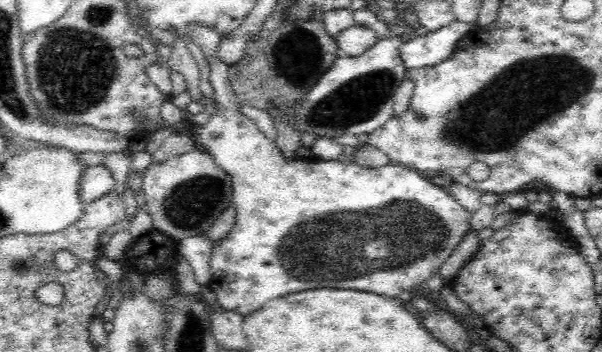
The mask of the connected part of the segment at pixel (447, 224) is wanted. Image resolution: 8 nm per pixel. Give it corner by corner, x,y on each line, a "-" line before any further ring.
190,23
187,36
190,41
201,47
203,54
210,64
209,81
214,89
214,100
223,107
221,112
211,114
210,119
198,127
198,129
188,129
191,137
195,141
195,145
200,149
205,149
211,155
220,169
230,175
233,191
233,206
236,208
235,224
230,233
213,245
213,252
210,258
211,267
211,283
207,296
215,304
227,309
235,311
240,315
246,316
262,305
268,303
272,299
284,297
284,295
296,293
298,291
306,291
310,289
322,289
322,287
332,287
338,289
358,289
358,291
372,291
378,295
386,295
386,297
396,297
402,291
410,291
414,293
414,287
418,287
421,283
426,283
442,267
442,263
452,255
452,251
458,247
458,244
464,239
464,236
471,230
471,215
468,210
454,199
443,186
434,184
430,178
417,170
406,168
404,165
392,164
384,165
385,167
368,168
358,165
356,162
340,161
332,159
332,161
322,161
320,158
312,157
311,159
292,159
288,161
282,152
278,149
277,142
268,138
253,120
247,118
239,109
239,104
235,101
236,95
231,88
228,79
229,65
222,63
217,55
217,47
219,40
222,38
218,30
209,29
206,25
195,25

